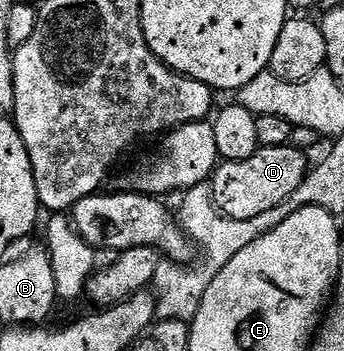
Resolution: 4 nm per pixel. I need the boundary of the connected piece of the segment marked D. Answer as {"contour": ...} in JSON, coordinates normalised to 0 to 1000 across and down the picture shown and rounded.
{"contour":[[[846,416],[820,422],[756,419],[738,442],[712,456],[669,456],[642,464],[619,490],[613,507],[616,561],[645,598],[669,621],[750,621],[750,610],[773,610],[773,598],[797,598],[866,530],[878,530],[887,501],[901,487],[901,464],[881,430]]]}

